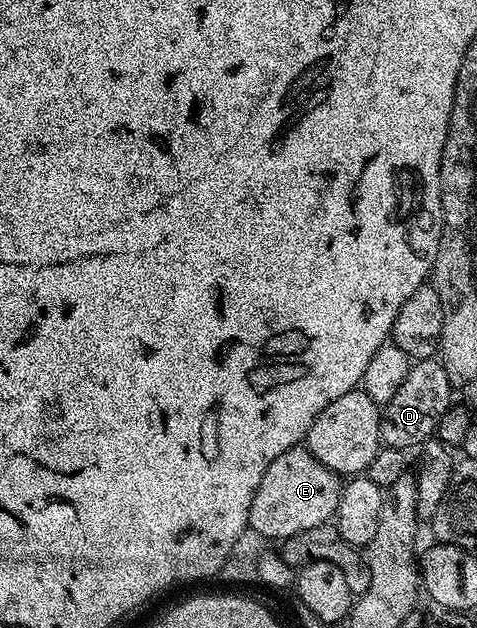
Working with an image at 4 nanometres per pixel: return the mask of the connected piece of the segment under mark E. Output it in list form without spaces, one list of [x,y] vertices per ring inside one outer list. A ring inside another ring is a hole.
[[[298,445],[280,454],[260,478],[259,487],[250,499],[247,525],[261,537],[287,541],[296,533],[330,522],[336,516],[342,478],[327,470],[318,456],[304,447]]]

